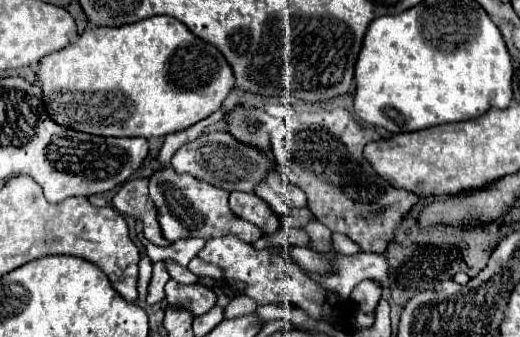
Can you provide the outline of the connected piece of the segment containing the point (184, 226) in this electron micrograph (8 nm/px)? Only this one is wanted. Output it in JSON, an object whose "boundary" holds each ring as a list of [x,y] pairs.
{"boundary":[[[172,166],[154,170],[148,180],[148,190],[150,190],[150,198],[158,210],[166,206],[166,222],[160,222],[160,228],[168,242],[176,242],[176,240],[192,238],[192,236],[216,238],[216,236],[236,234],[244,242],[252,244],[262,236],[260,228],[256,228],[254,224],[250,224],[230,212],[226,190],[200,182],[188,174],[176,174],[176,170]]]}

